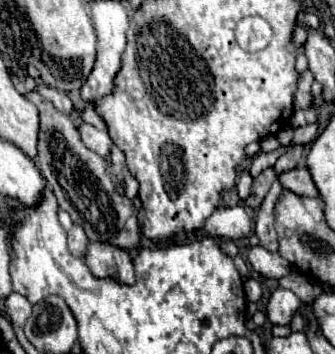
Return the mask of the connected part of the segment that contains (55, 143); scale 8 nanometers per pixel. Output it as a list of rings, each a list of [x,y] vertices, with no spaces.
[[[37,91],[29,93],[27,99],[37,105],[41,129],[39,129],[39,169],[53,189],[59,207],[67,211],[73,223],[79,223],[89,241],[107,241],[121,249],[135,249],[139,243],[139,225],[137,225],[137,209],[133,201],[125,195],[119,195],[115,187],[119,187],[117,177],[111,173],[109,163],[91,153],[79,137],[69,115],[59,113],[47,99],[43,99]]]

